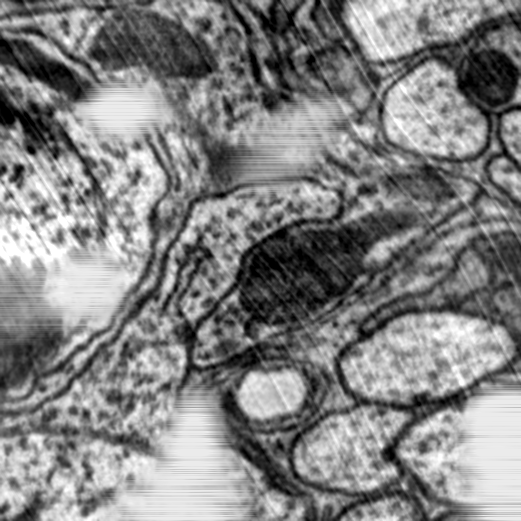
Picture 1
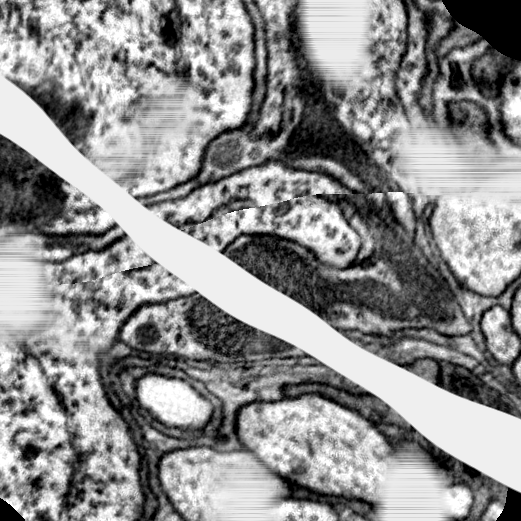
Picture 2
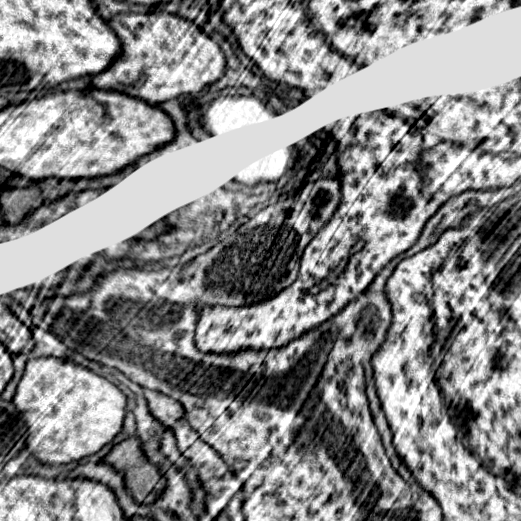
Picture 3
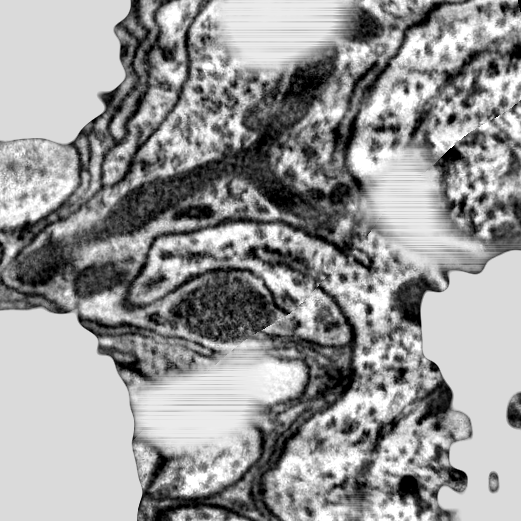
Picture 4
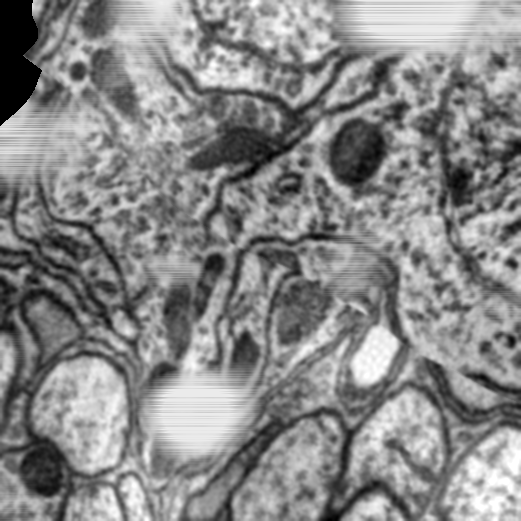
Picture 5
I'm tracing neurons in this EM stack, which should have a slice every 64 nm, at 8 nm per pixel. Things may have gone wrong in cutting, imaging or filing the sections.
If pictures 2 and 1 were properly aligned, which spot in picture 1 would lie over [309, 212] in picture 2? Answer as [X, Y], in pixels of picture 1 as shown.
[281, 205]

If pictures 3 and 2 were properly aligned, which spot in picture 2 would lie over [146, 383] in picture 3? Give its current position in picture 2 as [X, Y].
[410, 227]

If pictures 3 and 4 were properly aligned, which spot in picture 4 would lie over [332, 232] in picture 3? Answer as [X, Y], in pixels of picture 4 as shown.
[343, 286]

